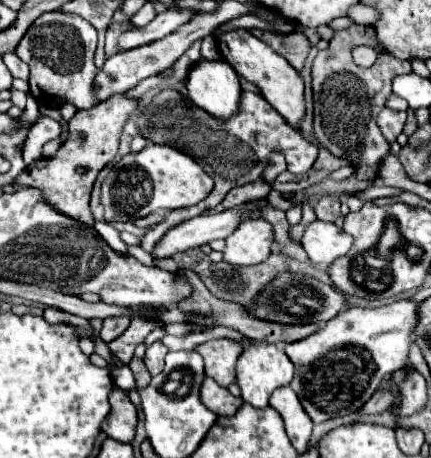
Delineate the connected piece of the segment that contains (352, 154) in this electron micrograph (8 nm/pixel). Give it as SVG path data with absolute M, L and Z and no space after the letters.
M350 26L332 36L328 50L320 50L312 64L312 92L314 92L314 136L320 146L330 150L338 158L346 158L354 166L358 178L378 180L378 166L390 152L390 144L382 136L376 116L384 108L388 94L392 92L392 78L408 74L410 62L398 60L390 54L382 54L372 68L360 68L352 60L352 50L360 44L374 44L372 26Z

